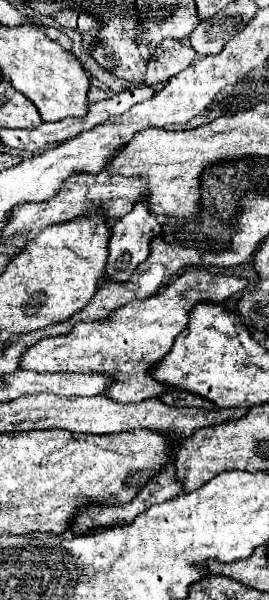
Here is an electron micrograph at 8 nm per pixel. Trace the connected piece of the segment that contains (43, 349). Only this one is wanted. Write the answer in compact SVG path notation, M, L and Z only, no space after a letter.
M194 268L184 272L182 276L178 276L176 280L170 282L170 286L166 286L162 292L144 298L144 300L132 300L132 304L118 308L116 312L112 312L112 316L108 316L108 320L94 320L94 322L80 322L76 324L76 328L72 328L72 332L64 334L64 336L52 336L52 338L44 338L40 342L36 342L34 346L30 346L24 356L20 358L20 370L34 370L34 372L92 372L92 374L102 374L102 376L112 376L112 388L108 388L108 392L104 392L106 398L116 400L118 404L136 404L140 400L146 398L154 398L160 396L162 392L166 392L166 386L152 380L152 376L148 374L152 364L158 364L166 352L172 348L174 338L186 328L188 324L188 312L192 308L192 304L196 302L224 302L226 298L230 298L232 294L240 292L246 288L246 280L236 278L232 274L214 274L208 272L204 268Z

